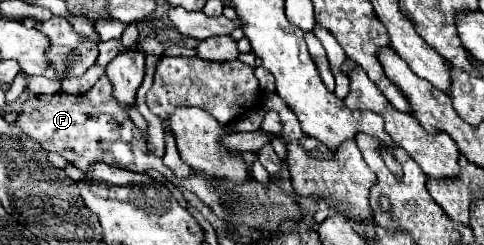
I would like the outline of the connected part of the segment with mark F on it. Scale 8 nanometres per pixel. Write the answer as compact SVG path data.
M106 74L100 76L100 80L84 94L52 94L52 96L30 96L22 102L20 114L16 118L16 128L20 128L26 136L34 138L46 152L58 152L62 158L72 162L76 168L86 172L92 162L104 162L116 168L132 170L132 172L146 172L146 170L158 170L168 180L172 180L176 186L188 184L188 190L196 192L204 204L212 208L212 212L220 218L228 218L226 210L222 208L222 198L218 196L218 186L204 178L202 174L192 172L188 182L176 180L172 172L164 166L162 158L156 158L148 154L146 148L146 136L144 130L140 130L128 116L128 112L116 102L112 96L112 84Z

